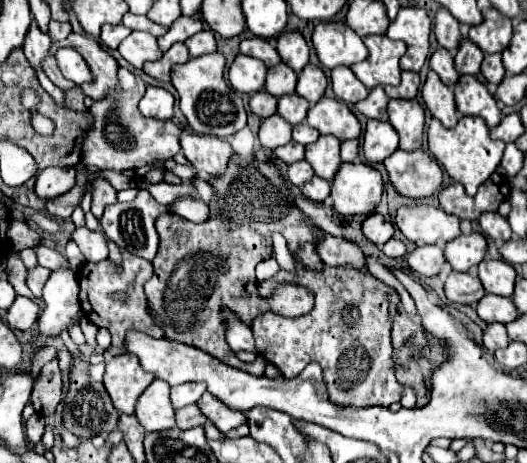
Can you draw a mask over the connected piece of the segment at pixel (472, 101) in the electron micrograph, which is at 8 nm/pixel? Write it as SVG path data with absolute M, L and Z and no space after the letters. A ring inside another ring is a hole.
M461 75L455 85L455 103L461 115L479 115L487 127L495 127L501 121L501 111L487 87L473 75Z

